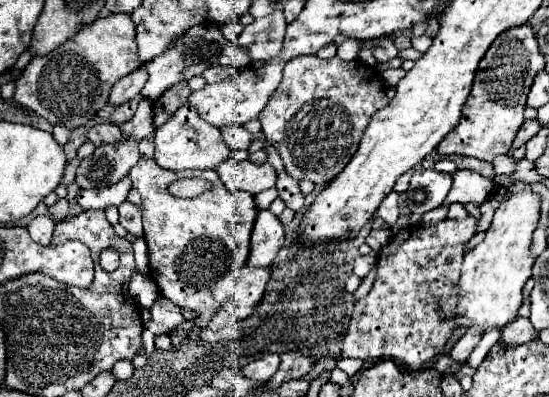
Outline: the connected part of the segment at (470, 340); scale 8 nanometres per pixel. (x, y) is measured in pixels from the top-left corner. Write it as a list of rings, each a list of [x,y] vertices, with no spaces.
[[[468,330],[468,332],[456,342],[456,346],[452,348],[450,356],[456,358],[456,360],[460,360],[460,362],[466,362],[466,358],[468,358],[470,352],[476,348],[476,344],[480,342],[480,338],[482,338],[482,334],[478,334],[478,330]]]

